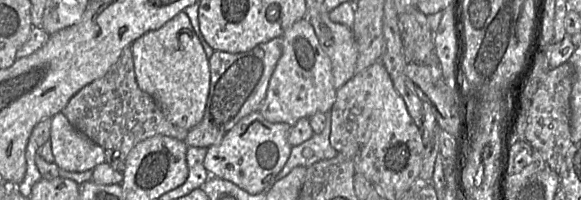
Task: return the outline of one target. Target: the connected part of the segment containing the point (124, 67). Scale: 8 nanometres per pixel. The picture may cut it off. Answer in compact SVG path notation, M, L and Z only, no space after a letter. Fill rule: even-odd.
M131 45L123 49L105 75L80 89L61 112L76 130L105 150L118 153L121 159L125 159L130 150L146 138L163 135L184 140L189 131L168 121L156 101L139 88Z

